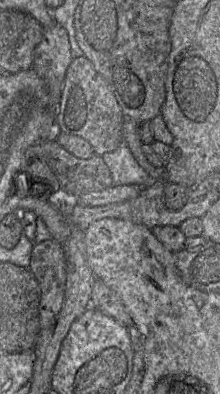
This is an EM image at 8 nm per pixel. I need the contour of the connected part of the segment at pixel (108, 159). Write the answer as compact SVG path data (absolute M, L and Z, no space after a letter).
M124 141L115 151L105 153L102 158L111 172L113 186L137 185L145 188L154 181L138 164Z

